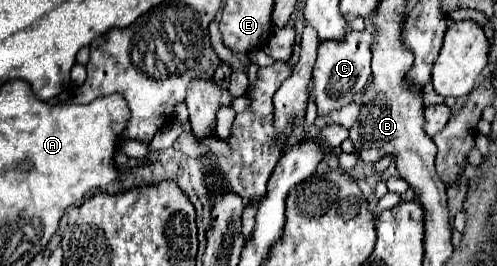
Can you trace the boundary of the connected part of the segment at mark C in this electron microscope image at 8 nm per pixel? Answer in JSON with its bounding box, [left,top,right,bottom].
[314,32,374,116]

